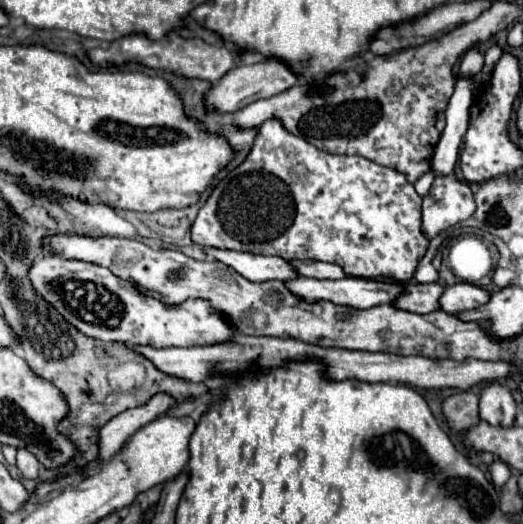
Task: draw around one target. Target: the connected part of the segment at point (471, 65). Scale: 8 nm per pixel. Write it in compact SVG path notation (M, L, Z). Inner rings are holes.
M474 46L466 52L462 66L460 66L460 76L474 76L482 70L484 66L484 50L480 46Z

